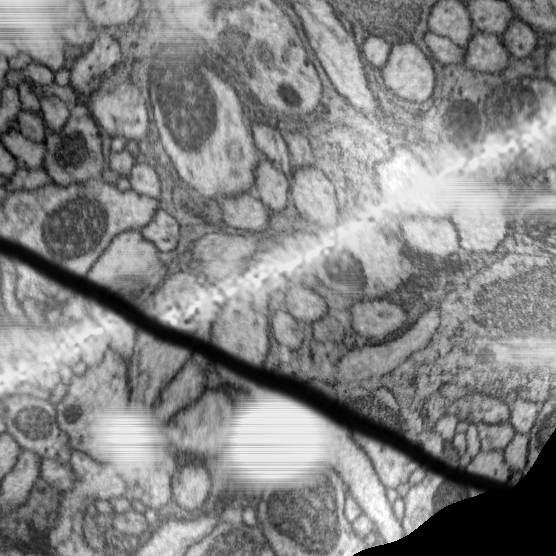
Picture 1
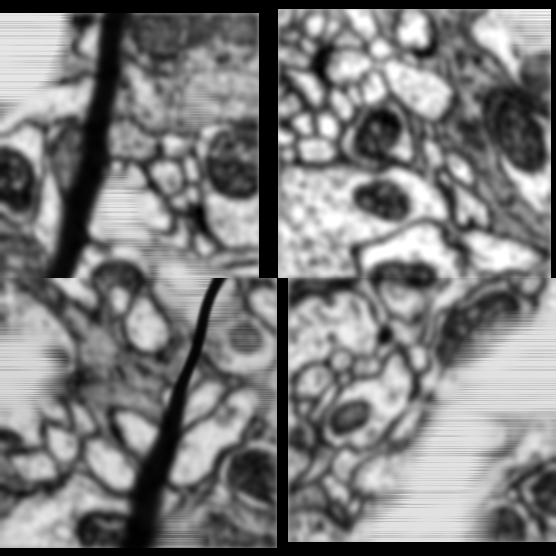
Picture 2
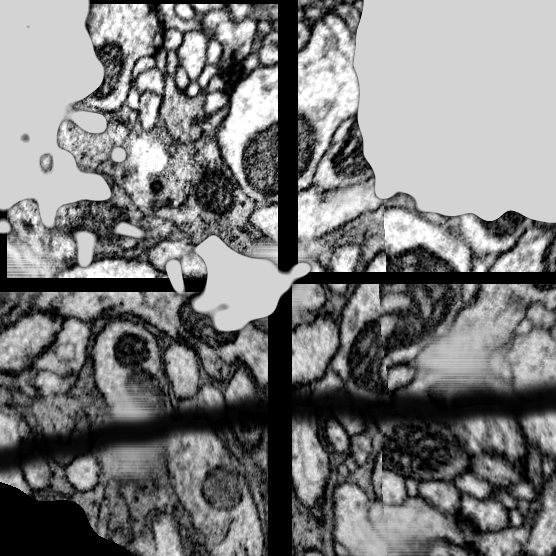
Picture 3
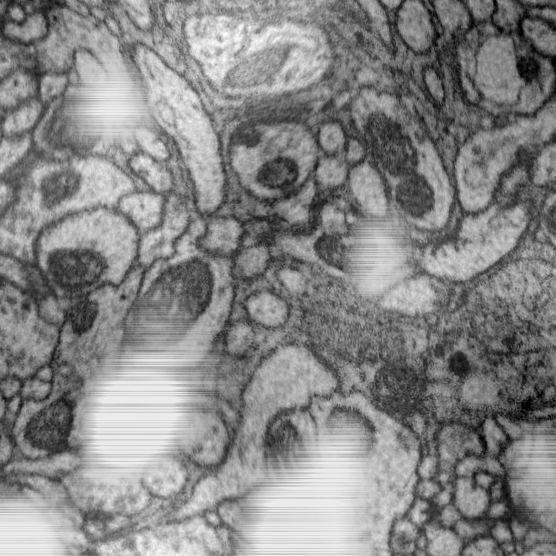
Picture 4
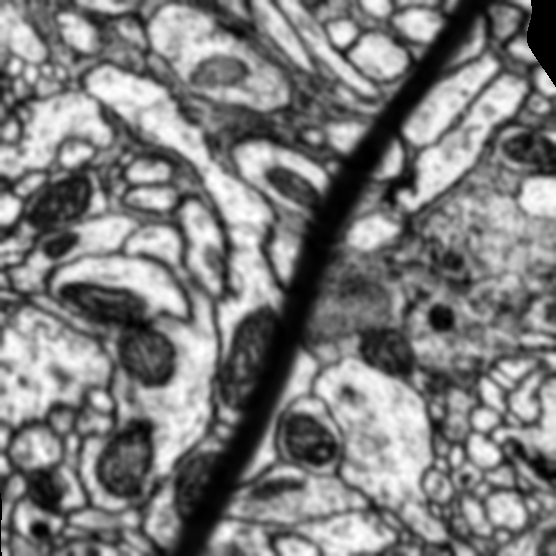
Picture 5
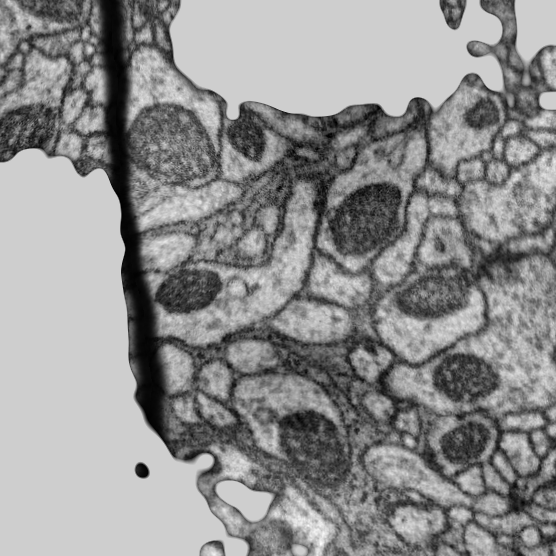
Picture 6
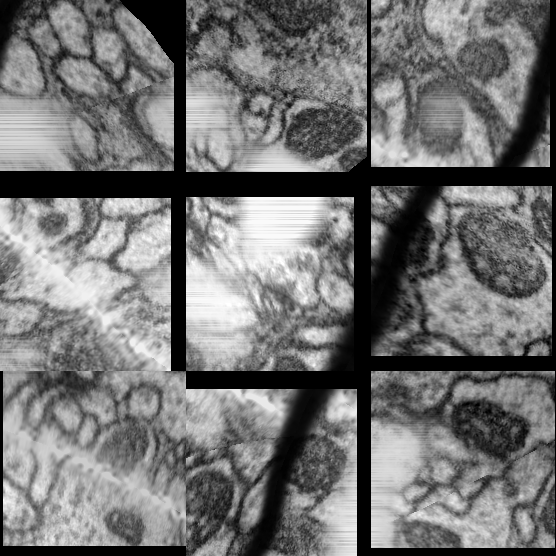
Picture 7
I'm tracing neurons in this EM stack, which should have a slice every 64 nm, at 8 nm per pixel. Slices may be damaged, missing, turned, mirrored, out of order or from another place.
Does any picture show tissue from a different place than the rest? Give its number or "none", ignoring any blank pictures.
none

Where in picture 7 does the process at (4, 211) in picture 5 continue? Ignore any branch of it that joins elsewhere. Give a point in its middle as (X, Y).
(89, 429)

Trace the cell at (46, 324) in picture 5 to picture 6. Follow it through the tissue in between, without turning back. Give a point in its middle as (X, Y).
(525, 202)

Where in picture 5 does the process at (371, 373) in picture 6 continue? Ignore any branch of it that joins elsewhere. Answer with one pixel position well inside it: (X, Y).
(162, 197)

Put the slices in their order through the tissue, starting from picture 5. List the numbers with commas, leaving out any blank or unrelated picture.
5, 4, 3, 7, 2, 6, 1

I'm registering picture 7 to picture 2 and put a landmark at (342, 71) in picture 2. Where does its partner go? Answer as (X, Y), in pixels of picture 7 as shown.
(127, 371)

